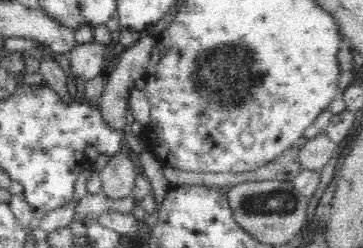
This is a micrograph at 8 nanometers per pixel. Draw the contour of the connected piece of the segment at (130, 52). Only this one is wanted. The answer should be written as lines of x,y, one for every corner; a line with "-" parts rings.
142,32
140,40
137,40
132,46
122,48
119,56
119,62
110,67
105,81
105,90
102,96
95,102
95,105
101,111
104,121
109,125
109,128
117,132
125,132
128,118
128,100
131,92
135,89
134,81
138,78
143,78
146,72
146,66
150,62
150,52
156,46
157,38
153,34

